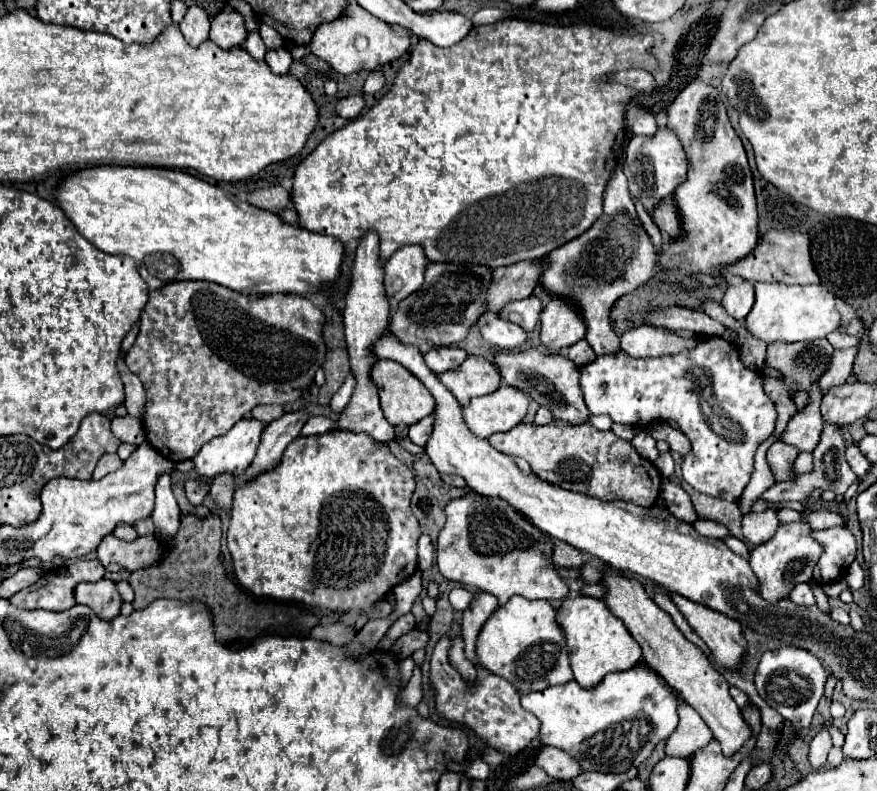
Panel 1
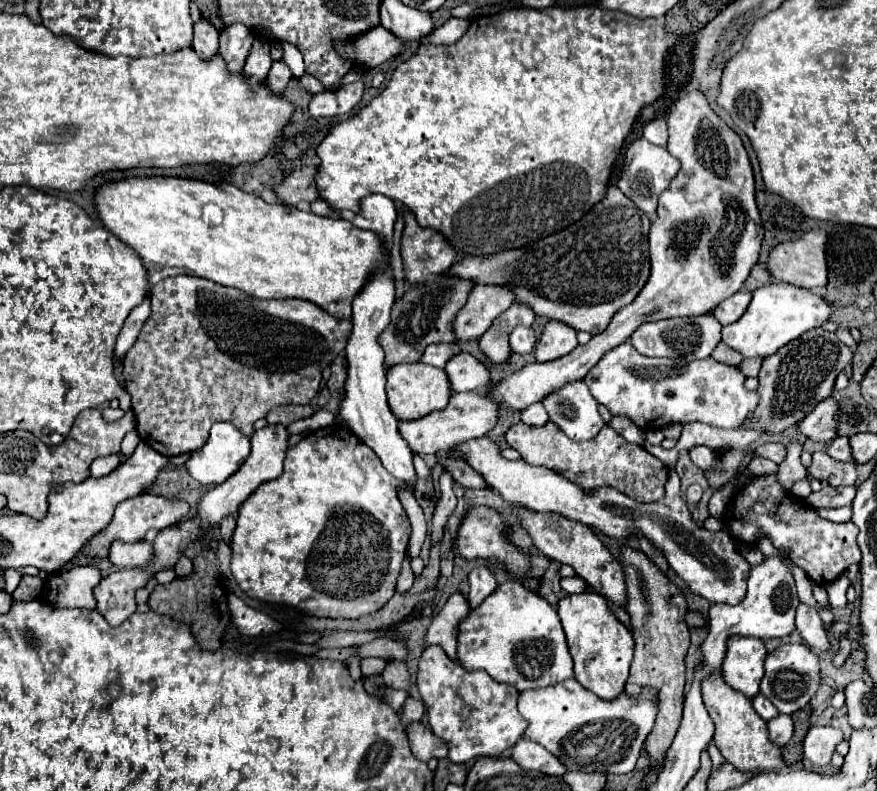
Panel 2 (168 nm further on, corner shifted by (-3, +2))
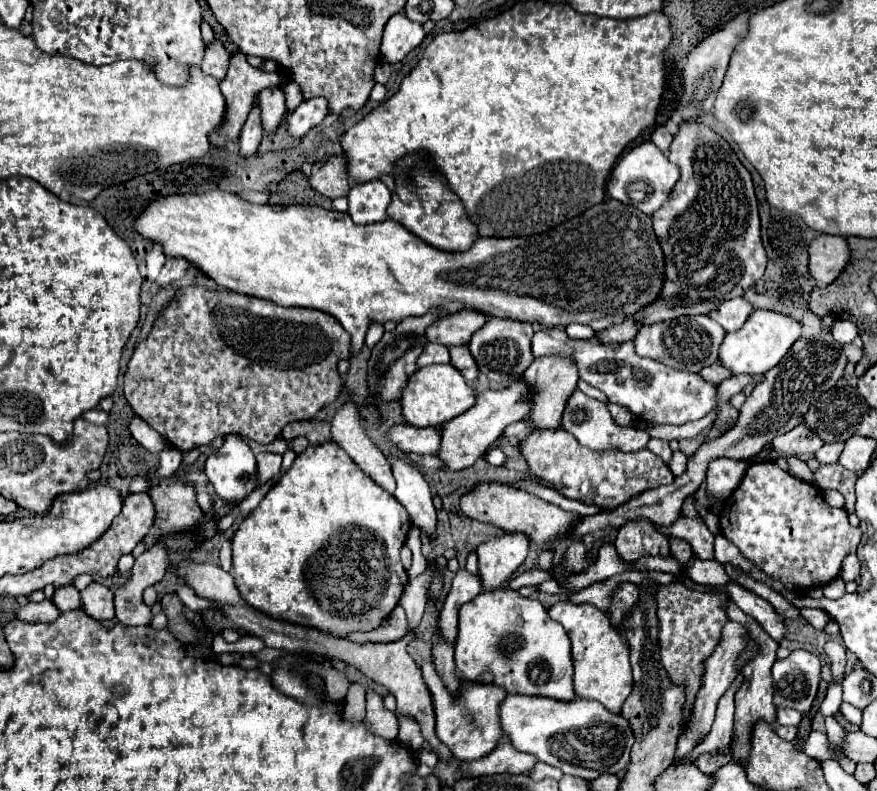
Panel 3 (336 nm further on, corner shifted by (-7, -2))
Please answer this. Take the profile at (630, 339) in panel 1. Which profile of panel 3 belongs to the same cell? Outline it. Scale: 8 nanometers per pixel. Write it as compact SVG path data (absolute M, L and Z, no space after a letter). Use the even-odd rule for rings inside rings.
M681 316L667 322L657 322L651 326L643 326L641 332L635 336L633 344L639 356L657 360L665 366L689 372L701 372L705 366L717 362L719 358L719 344L723 342L725 332L711 320L709 316Z

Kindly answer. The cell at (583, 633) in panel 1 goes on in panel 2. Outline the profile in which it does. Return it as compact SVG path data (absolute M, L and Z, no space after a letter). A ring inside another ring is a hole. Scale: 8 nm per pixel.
M593 592L563 596L557 602L557 614L567 634L569 652L575 662L577 682L603 700L617 698L625 688L629 666L633 660L635 642L631 640L631 632L613 616L605 600Z

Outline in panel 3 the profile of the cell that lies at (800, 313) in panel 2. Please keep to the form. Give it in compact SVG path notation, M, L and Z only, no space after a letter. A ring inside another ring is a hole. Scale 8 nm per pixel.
M761 308L747 318L741 330L725 336L719 348L719 362L733 374L763 374L779 364L779 360L789 352L789 348L795 344L799 336L801 336L799 320L775 310Z

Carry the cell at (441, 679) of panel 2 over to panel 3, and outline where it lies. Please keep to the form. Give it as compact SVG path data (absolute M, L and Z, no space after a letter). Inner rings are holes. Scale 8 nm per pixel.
M433 660L423 662L421 672L433 700L437 738L449 746L457 760L479 760L479 756L491 752L491 748L495 748L495 744L499 744L499 740L505 736L503 728L499 728L499 700L503 700L507 692L503 692L503 688L495 688L495 684L471 684L471 680L463 678L459 680L457 692L451 692L437 674Z

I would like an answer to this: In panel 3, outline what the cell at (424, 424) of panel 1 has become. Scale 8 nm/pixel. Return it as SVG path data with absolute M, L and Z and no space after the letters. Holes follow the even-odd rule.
M399 424L391 428L391 442L401 452L435 454L439 452L439 428L415 428L411 424Z

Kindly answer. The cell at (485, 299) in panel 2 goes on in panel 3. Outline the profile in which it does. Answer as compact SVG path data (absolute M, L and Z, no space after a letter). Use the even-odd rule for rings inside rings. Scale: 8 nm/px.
M457 312L455 316L443 316L433 326L427 328L427 340L437 342L443 346L467 346L473 332L483 328L487 324L489 316L483 316L483 312Z

